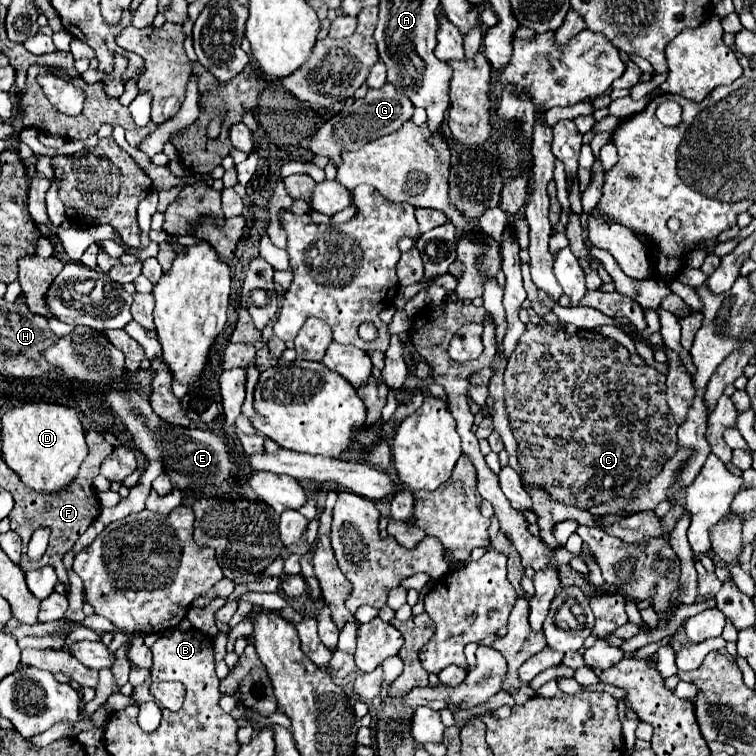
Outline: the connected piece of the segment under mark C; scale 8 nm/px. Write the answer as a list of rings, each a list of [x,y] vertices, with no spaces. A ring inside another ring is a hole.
[[[538,324],[534,328],[528,328],[520,336],[520,340],[518,340],[510,360],[508,360],[508,368],[504,372],[504,384],[506,384],[506,406],[508,406],[510,424],[512,424],[514,436],[516,436],[518,446],[520,446],[518,458],[520,458],[520,464],[528,472],[526,480],[532,482],[532,484],[544,486],[548,490],[548,494],[552,496],[552,500],[560,500],[562,504],[568,504],[568,506],[574,506],[574,508],[580,508],[580,510],[588,510],[588,508],[598,506],[598,504],[602,504],[602,502],[606,502],[614,496],[630,496],[634,488],[648,484],[654,476],[658,476],[662,472],[662,466],[678,450],[678,440],[676,440],[678,424],[676,424],[676,420],[672,420],[672,412],[670,412],[668,402],[666,402],[666,376],[660,374],[652,366],[634,366],[630,362],[628,348],[618,344],[612,338],[606,338],[602,342],[590,340],[590,338],[584,340],[582,336],[566,334],[560,324],[556,324],[556,326]]]

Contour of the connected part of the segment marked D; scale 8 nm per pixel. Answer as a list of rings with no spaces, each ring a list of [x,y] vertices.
[[[30,402],[2,416],[2,460],[36,492],[56,494],[68,488],[86,454],[84,430],[74,408],[50,402]]]

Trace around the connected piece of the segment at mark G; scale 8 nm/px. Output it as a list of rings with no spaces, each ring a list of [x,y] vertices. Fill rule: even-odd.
[[[386,82],[384,88],[368,90],[368,94],[364,98],[356,100],[352,106],[348,106],[346,110],[336,114],[332,120],[322,124],[318,128],[318,132],[312,136],[310,148],[314,154],[328,156],[336,164],[340,164],[340,152],[342,150],[358,150],[364,144],[372,142],[384,134],[392,134],[392,132],[400,130],[400,126],[406,120],[410,120],[412,114],[414,114],[414,104],[404,94],[400,94],[394,84]]]

